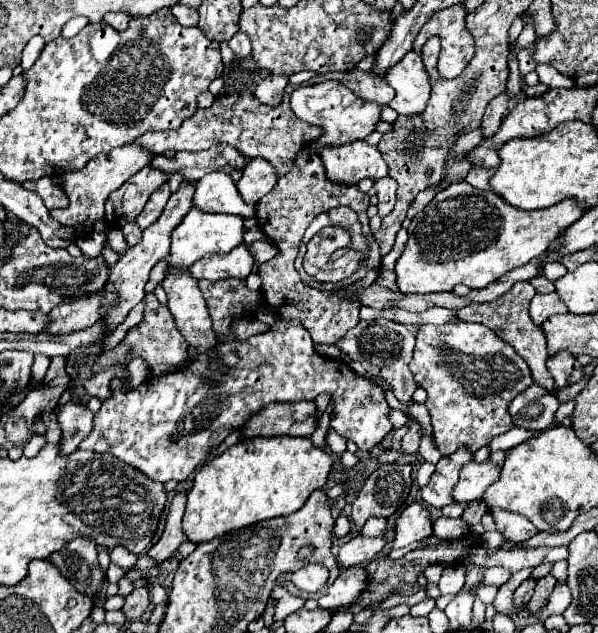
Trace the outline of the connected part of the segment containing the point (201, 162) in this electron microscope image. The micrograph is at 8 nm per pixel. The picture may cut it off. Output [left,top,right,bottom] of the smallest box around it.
[152,145,250,181]

